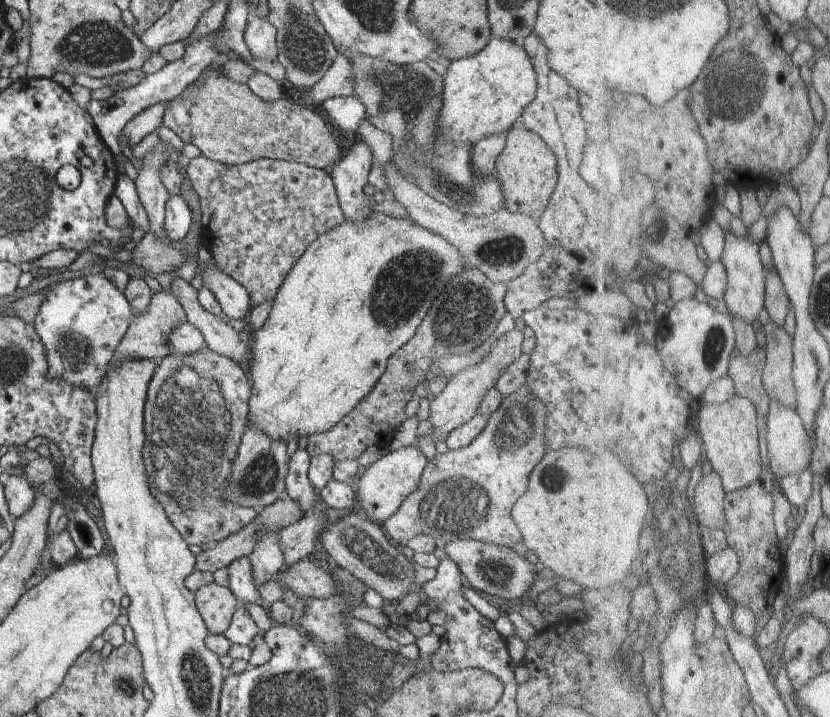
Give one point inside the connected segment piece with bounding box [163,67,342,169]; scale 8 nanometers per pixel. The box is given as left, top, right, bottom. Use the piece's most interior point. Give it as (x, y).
(228, 123)

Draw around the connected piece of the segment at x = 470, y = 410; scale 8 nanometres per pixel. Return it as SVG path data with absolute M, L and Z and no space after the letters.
M514 328L511 332L506 332L498 341L495 341L490 351L490 358L482 360L480 364L476 364L472 368L466 368L466 370L458 372L456 376L449 379L446 388L430 403L429 420L430 424L432 424L432 430L430 430L429 435L435 443L445 440L452 430L467 424L477 415L478 406L480 406L484 394L490 388L495 388L498 379L505 372L506 368L523 355L523 342L523 332Z

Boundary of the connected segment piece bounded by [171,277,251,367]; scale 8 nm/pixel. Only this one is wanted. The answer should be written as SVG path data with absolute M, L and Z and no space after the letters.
M175 277L171 288L184 308L187 322L198 328L202 334L205 349L247 367L251 348L241 340L240 334L231 324L228 324L228 320L224 316L215 316L204 310L198 302L197 290L182 278Z

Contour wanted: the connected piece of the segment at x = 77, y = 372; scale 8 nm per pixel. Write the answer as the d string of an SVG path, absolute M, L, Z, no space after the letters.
M102 273L52 282L43 291L44 300L38 308L33 326L46 350L48 375L63 377L72 386L86 386L94 391L95 387L105 378L108 362L114 356L114 350L120 345L126 330L132 323L132 310L126 296Z

